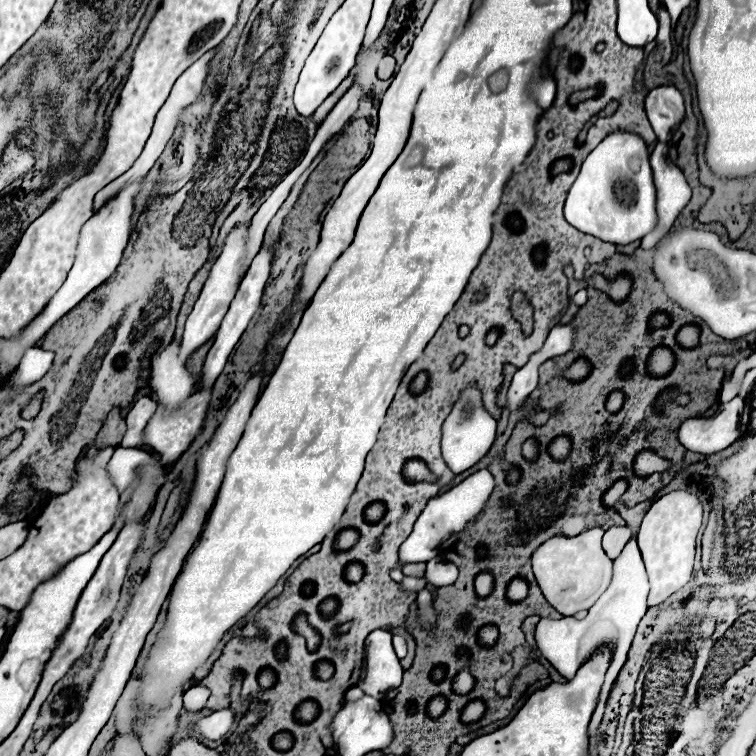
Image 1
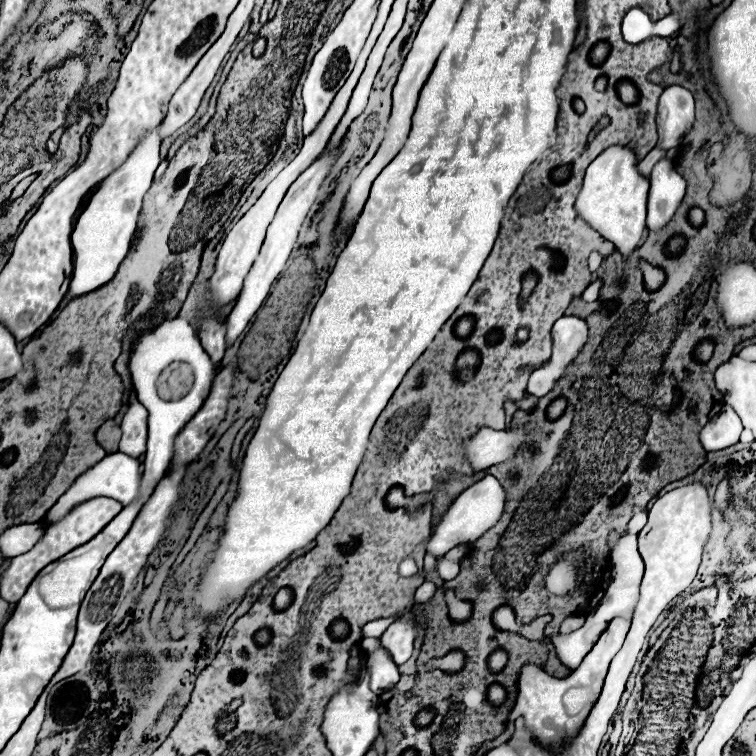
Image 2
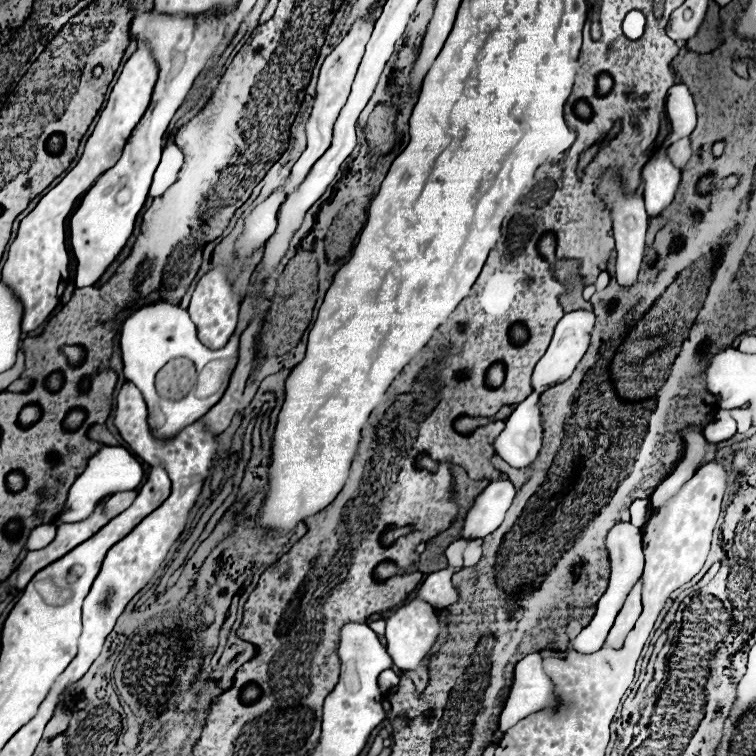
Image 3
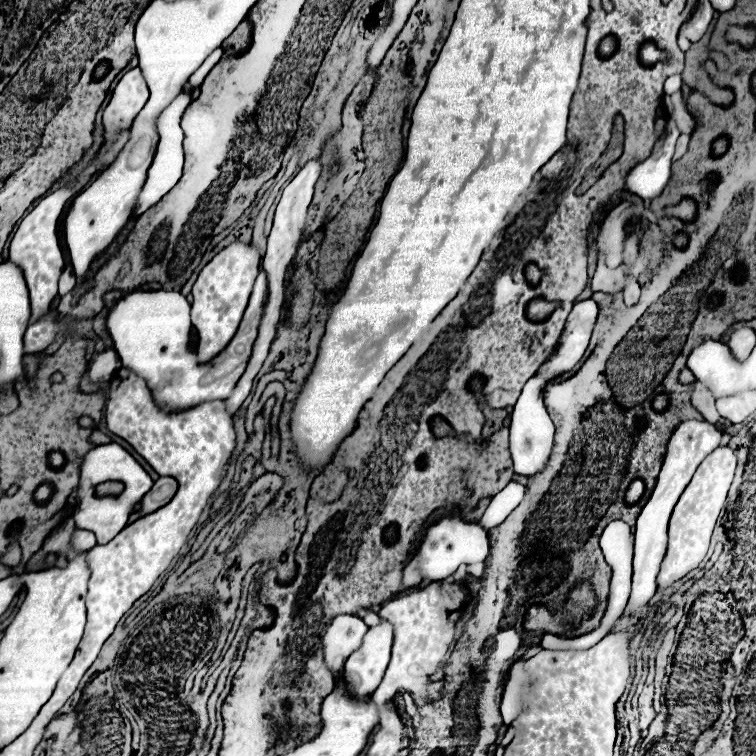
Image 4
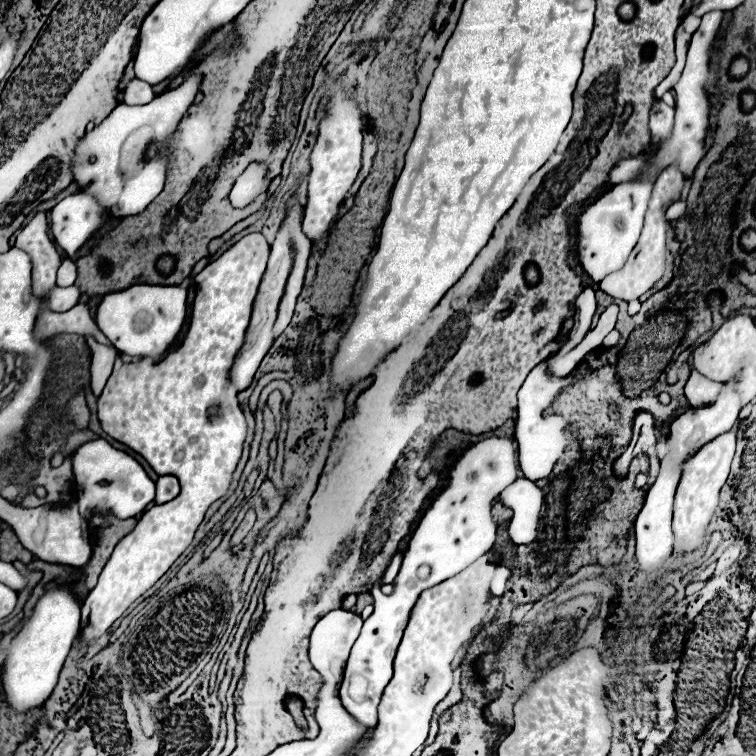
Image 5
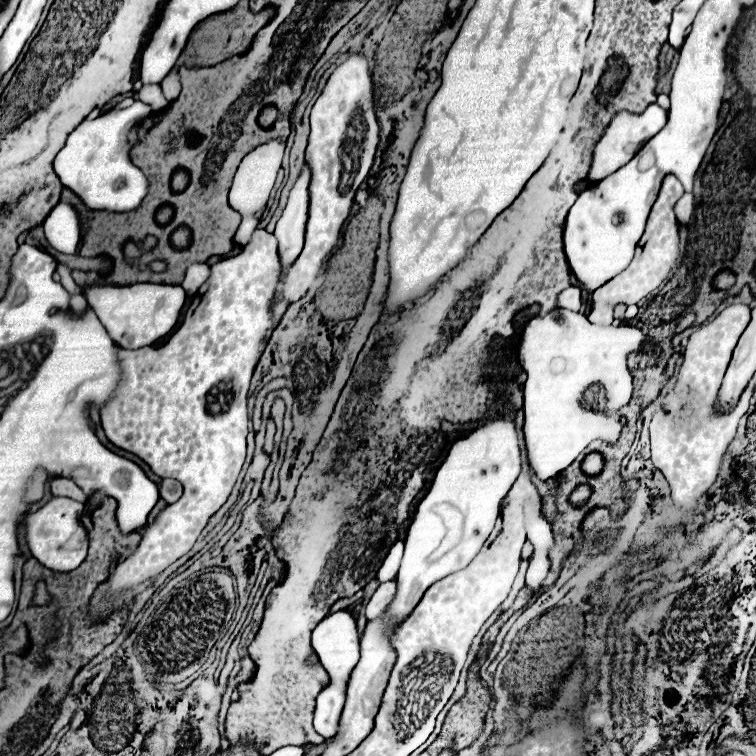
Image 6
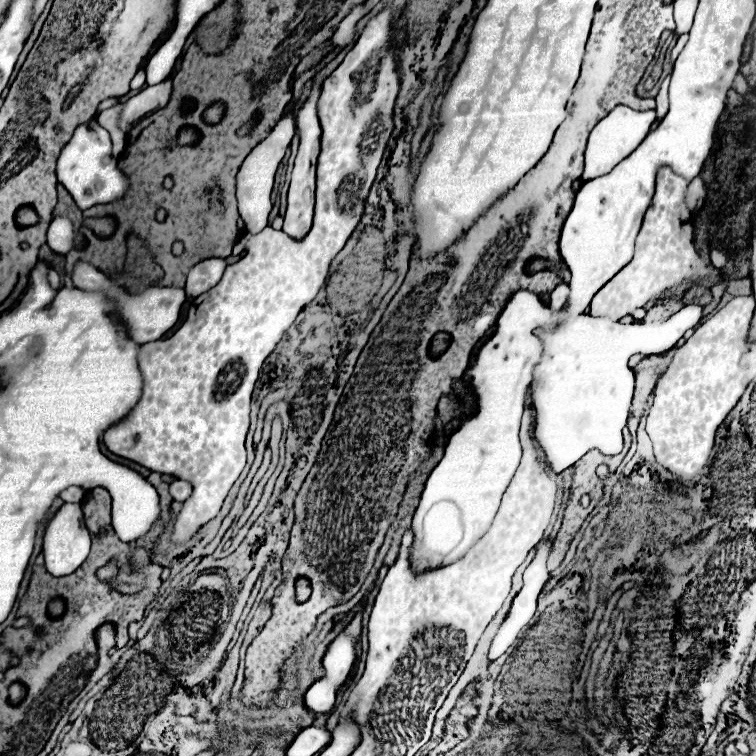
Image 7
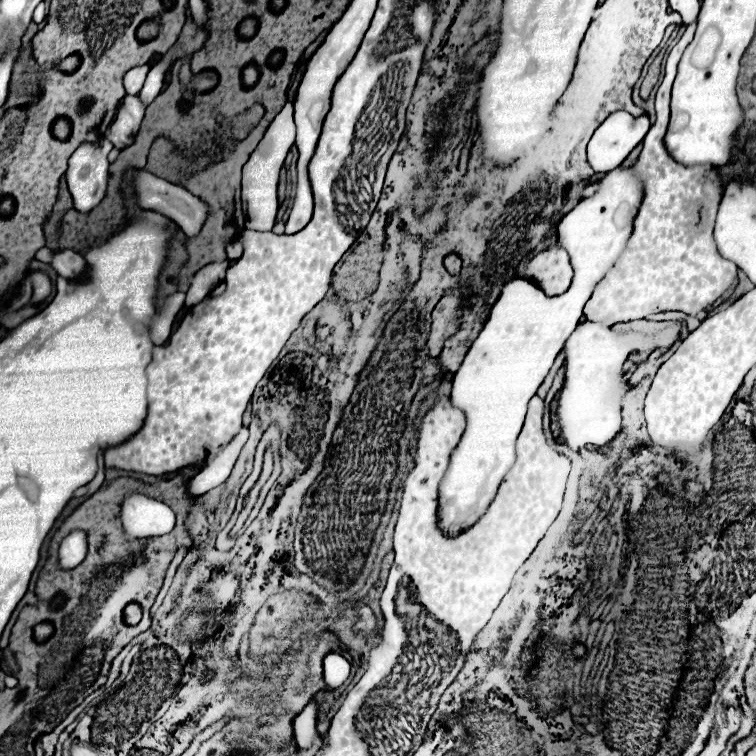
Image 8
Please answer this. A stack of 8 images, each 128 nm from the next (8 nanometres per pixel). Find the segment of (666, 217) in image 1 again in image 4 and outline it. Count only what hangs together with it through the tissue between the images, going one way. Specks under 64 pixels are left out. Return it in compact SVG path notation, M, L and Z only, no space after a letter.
M668 120L666 132L668 134L658 140L652 156L642 162L642 166L636 166L626 178L626 186L630 188L630 192L644 200L656 200L672 178L672 154L680 132L676 130L672 120Z

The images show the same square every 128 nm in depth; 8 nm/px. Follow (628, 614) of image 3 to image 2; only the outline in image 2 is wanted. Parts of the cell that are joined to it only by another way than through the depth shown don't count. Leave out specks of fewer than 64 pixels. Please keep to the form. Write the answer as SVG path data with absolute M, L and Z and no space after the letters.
M614 618L610 622L610 626L606 628L606 632L596 642L596 646L584 658L584 662L568 678L554 678L534 664L526 664L522 668L516 706L526 706L524 726L534 740L538 740L542 746L546 746L550 750L558 750L560 746L564 746L564 742L570 742L572 738L576 738L576 734L584 726L590 710L594 708L594 704L602 692L602 684L606 678L608 666L610 666L612 658L618 654L618 650L622 648L628 628L630 628L628 620Z

